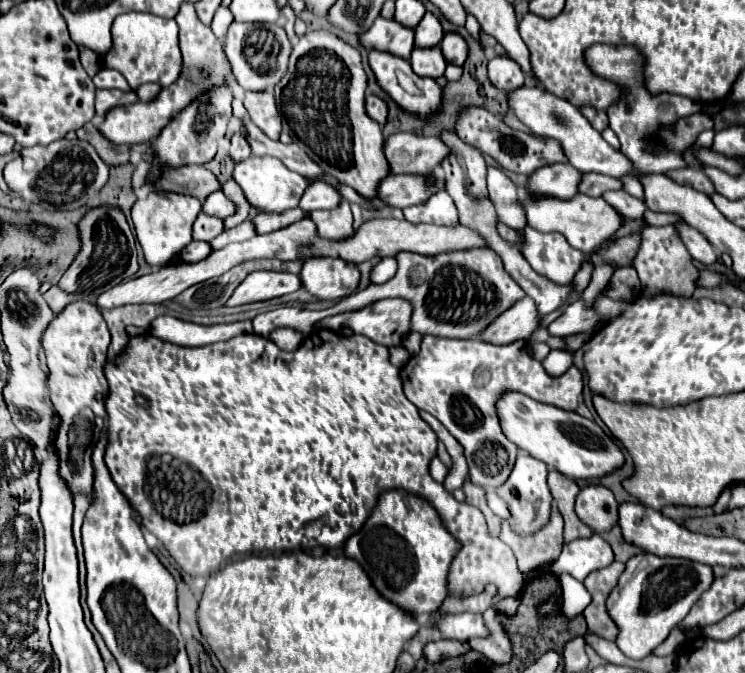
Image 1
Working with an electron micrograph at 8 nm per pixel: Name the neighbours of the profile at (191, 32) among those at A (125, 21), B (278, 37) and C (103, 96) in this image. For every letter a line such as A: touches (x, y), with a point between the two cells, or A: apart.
A: touches (180, 54)
B: touches (228, 60)
C: touches (120, 105)

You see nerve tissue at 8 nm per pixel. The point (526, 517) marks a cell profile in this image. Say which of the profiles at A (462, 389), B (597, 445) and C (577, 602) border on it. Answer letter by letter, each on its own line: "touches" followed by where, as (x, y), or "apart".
A: touches (509, 474)
B: touches (540, 460)
C: apart

